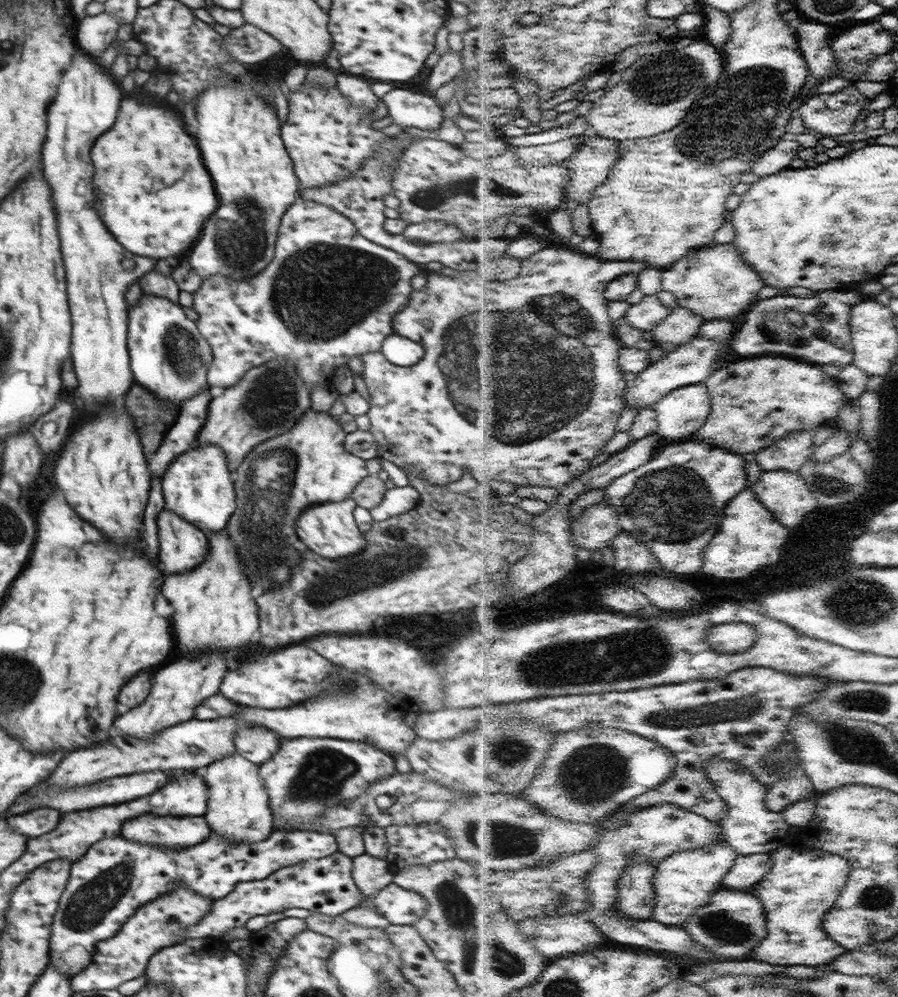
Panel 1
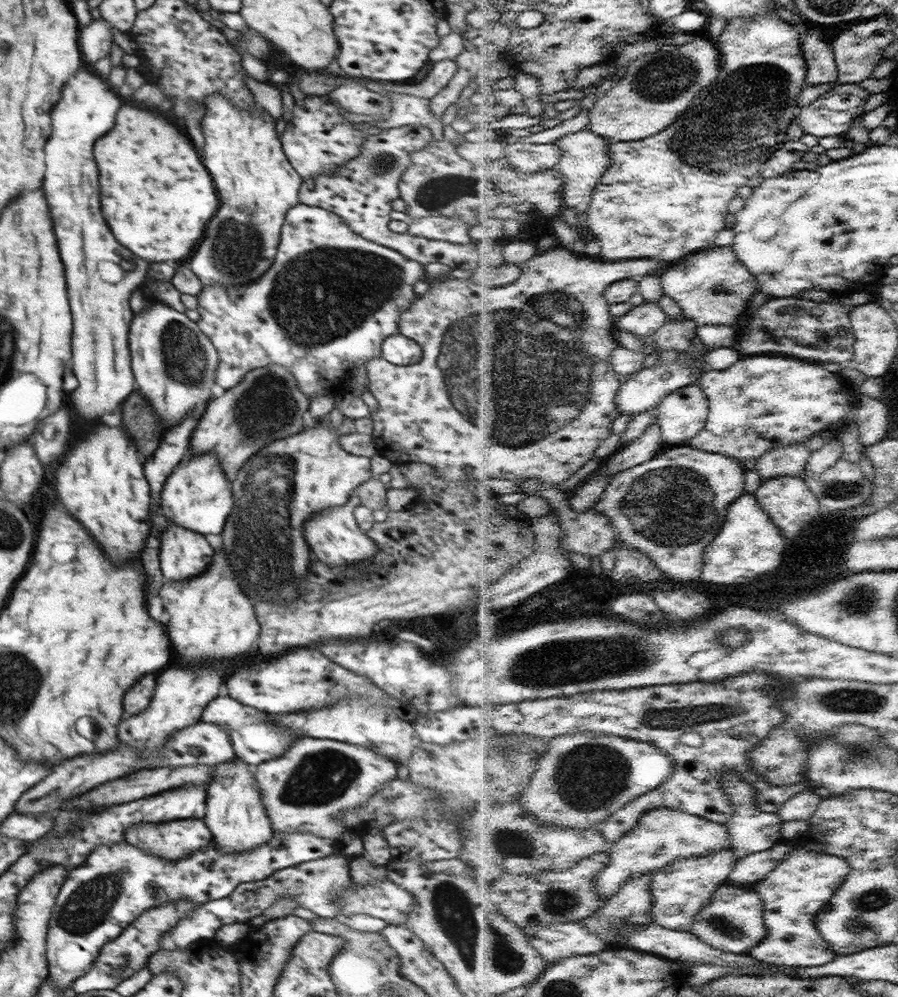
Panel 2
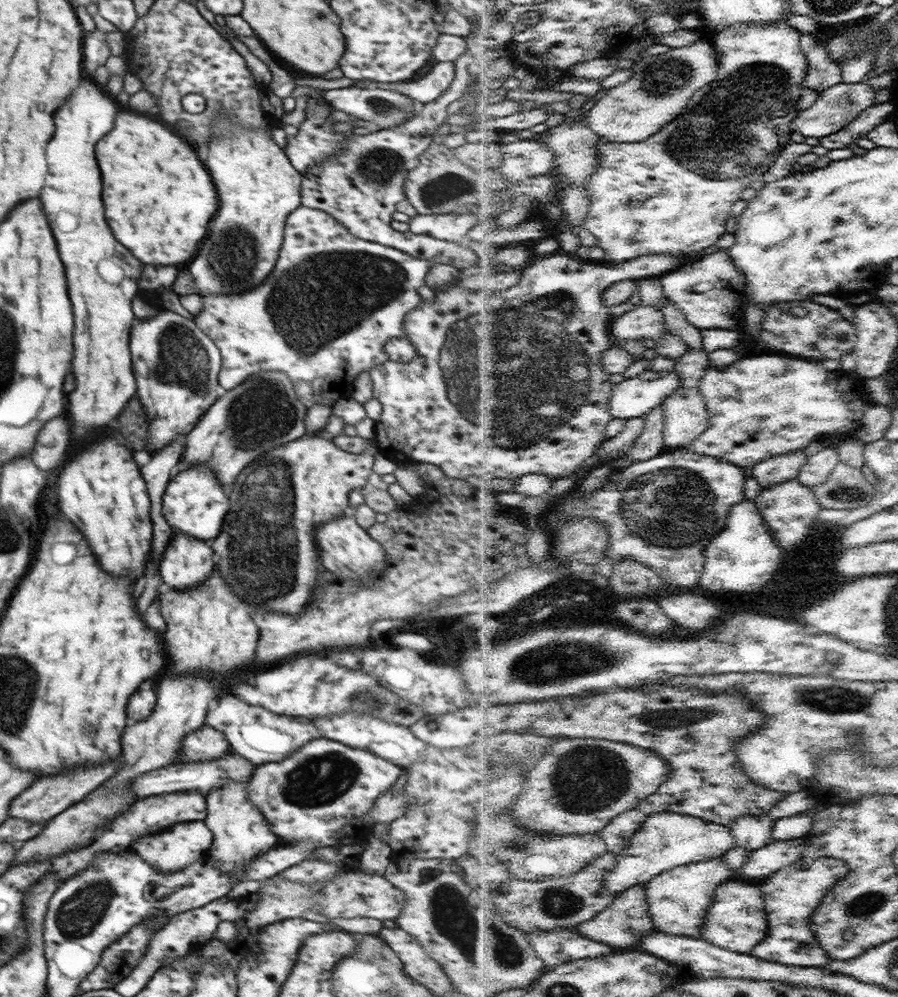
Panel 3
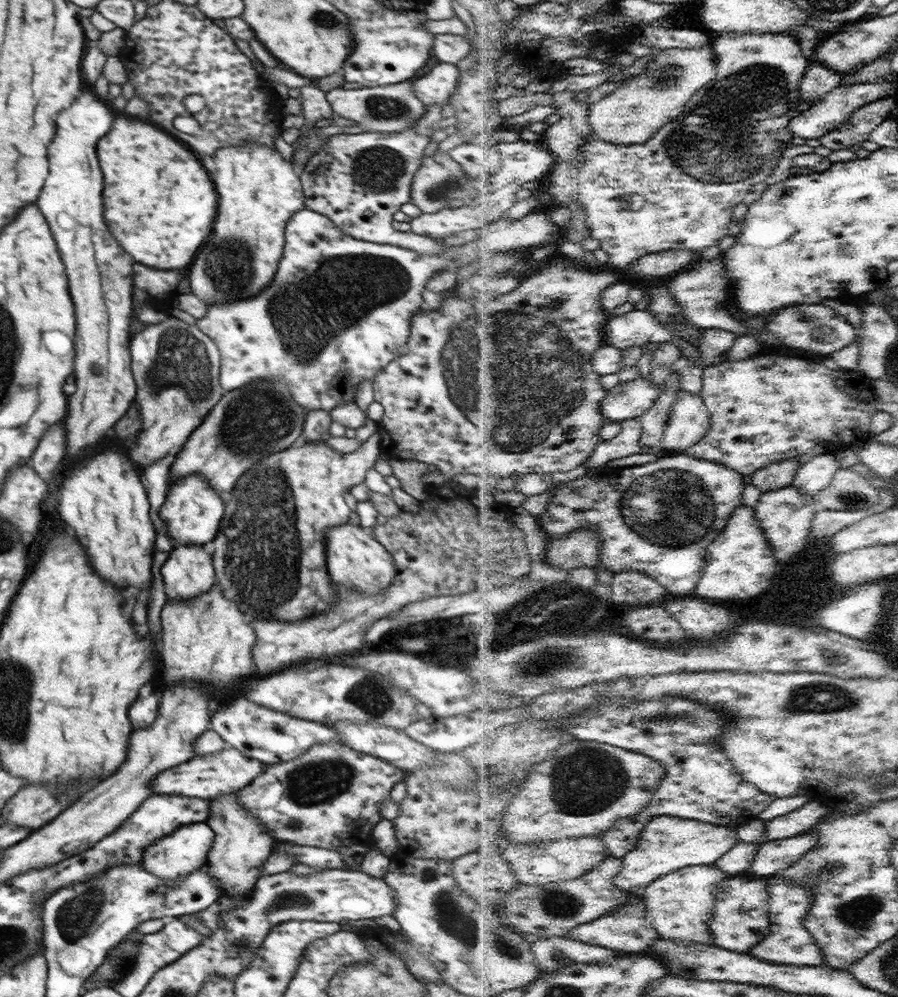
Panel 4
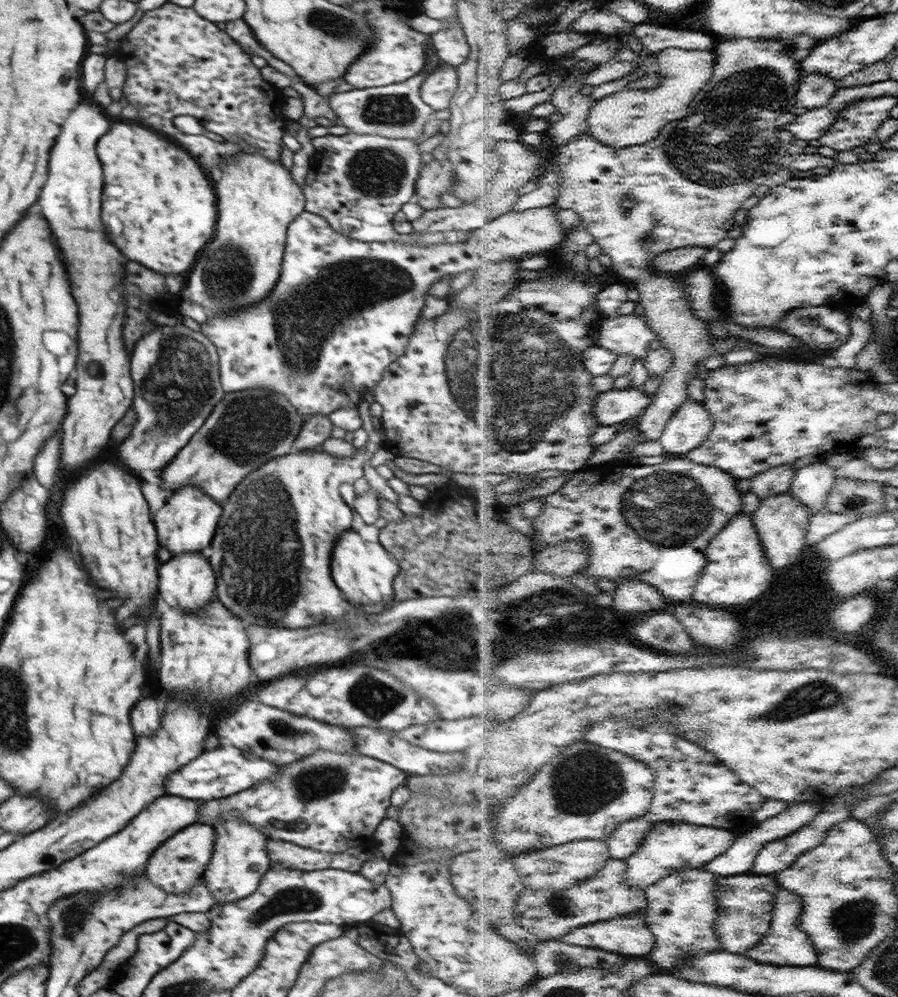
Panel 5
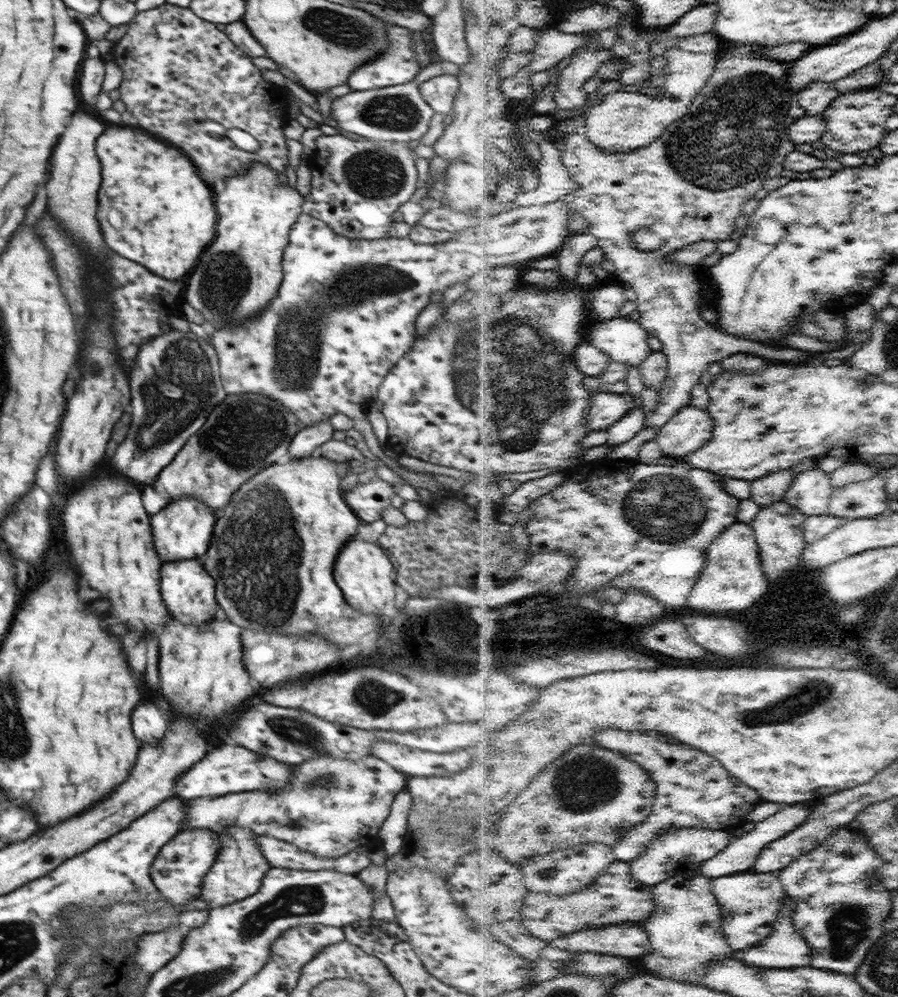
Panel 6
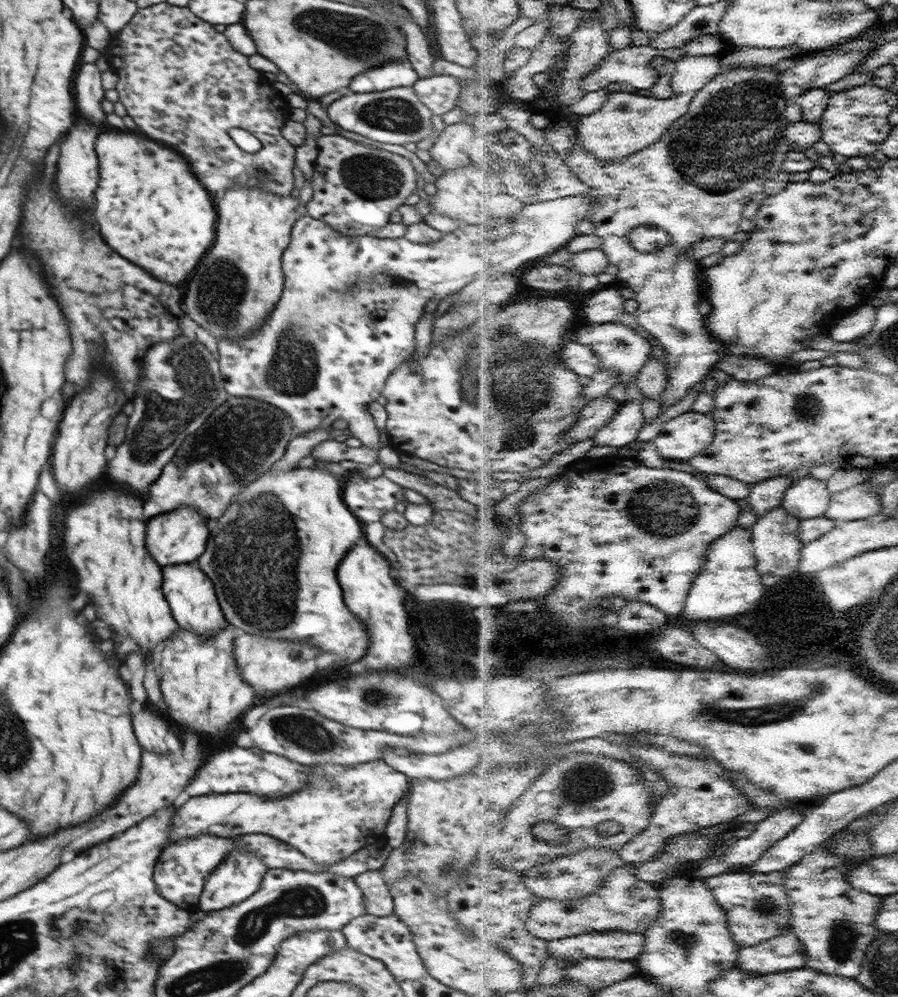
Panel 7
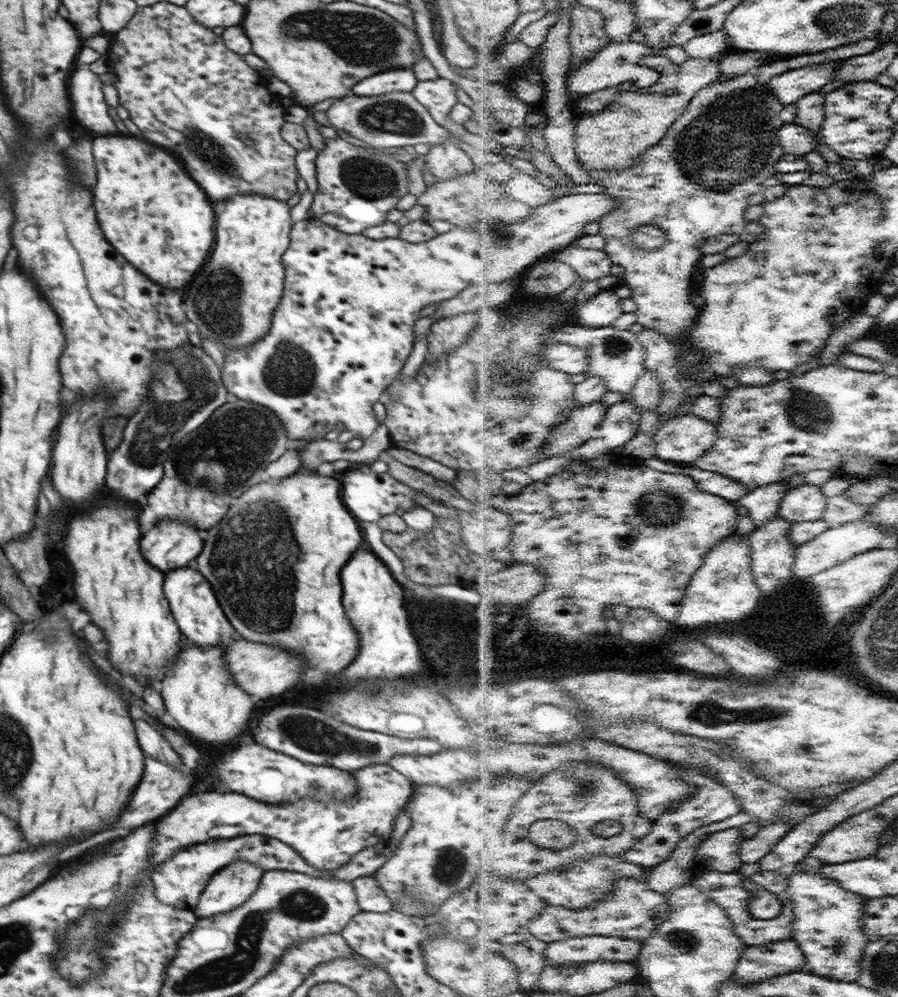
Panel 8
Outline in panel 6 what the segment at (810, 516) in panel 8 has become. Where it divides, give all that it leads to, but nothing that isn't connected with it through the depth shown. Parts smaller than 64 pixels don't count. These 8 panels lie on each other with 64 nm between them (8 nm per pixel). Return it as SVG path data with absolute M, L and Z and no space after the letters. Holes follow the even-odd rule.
M817 467L797 475L785 500L808 516L828 515L835 489L832 473L828 475Z

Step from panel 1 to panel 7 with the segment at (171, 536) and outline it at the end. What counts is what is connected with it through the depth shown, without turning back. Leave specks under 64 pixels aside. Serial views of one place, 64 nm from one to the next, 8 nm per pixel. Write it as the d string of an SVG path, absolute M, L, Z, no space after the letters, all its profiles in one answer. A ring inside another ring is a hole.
M195 562L165 565L162 567L162 572L162 590L179 628L185 628L198 636L209 638L229 626L219 605L212 580Z

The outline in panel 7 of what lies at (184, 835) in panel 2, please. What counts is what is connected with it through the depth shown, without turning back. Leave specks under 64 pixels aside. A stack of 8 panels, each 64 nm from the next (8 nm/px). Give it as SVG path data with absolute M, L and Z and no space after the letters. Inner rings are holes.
M266 833L241 836L240 840L230 840L229 837L218 837L213 834L197 834L197 836L198 838L190 838L190 840L178 840L178 844L172 844L170 848L166 846L160 854L160 860L155 864L156 868L153 869L153 880L158 894L188 913L198 910L198 899L204 889L206 878L236 849L244 849L252 853L254 857L259 858L260 862L266 864L268 869L322 873L322 864L308 859L292 845Z

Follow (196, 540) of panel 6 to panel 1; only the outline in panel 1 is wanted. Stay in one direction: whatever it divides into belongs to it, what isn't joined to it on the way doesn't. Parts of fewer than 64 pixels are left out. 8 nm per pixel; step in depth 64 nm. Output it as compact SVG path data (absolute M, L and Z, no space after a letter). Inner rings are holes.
M199 444L181 454L161 477L165 508L186 522L212 532L223 530L237 511L232 472L228 470L225 452L215 444Z

